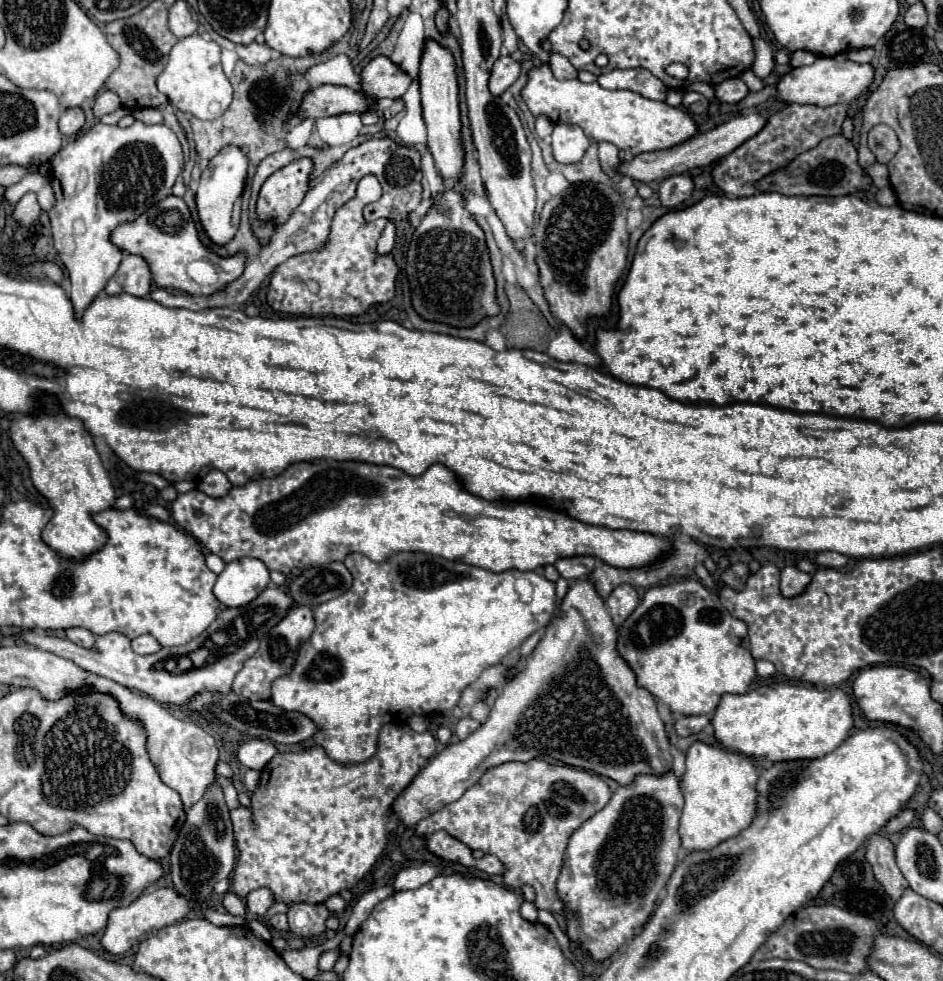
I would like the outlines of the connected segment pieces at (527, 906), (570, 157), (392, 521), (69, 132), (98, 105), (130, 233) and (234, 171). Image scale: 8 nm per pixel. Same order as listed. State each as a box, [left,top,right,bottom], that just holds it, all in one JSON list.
[[520,900,538,922],[552,124,590,164],[170,460,670,574],[60,108,86,136],[94,90,122,118],[112,196,246,296],[196,146,248,246]]

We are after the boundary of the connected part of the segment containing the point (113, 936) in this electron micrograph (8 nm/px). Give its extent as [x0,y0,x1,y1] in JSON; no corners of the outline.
[100,888,192,954]

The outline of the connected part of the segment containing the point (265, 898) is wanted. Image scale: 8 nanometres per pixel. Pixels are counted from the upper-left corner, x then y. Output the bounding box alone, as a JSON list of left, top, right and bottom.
[246,888,274,916]

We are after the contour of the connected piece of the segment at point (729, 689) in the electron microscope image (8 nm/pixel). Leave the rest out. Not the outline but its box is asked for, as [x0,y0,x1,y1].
[618,578,756,714]

